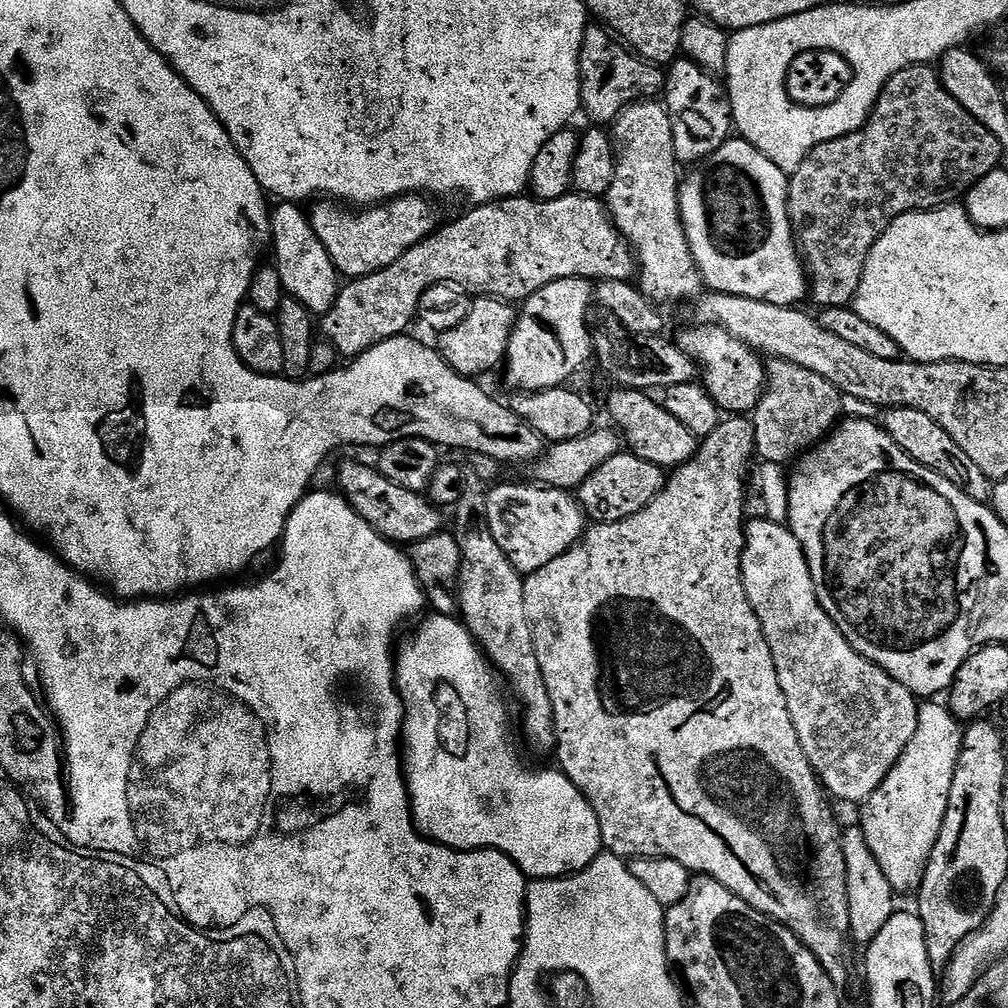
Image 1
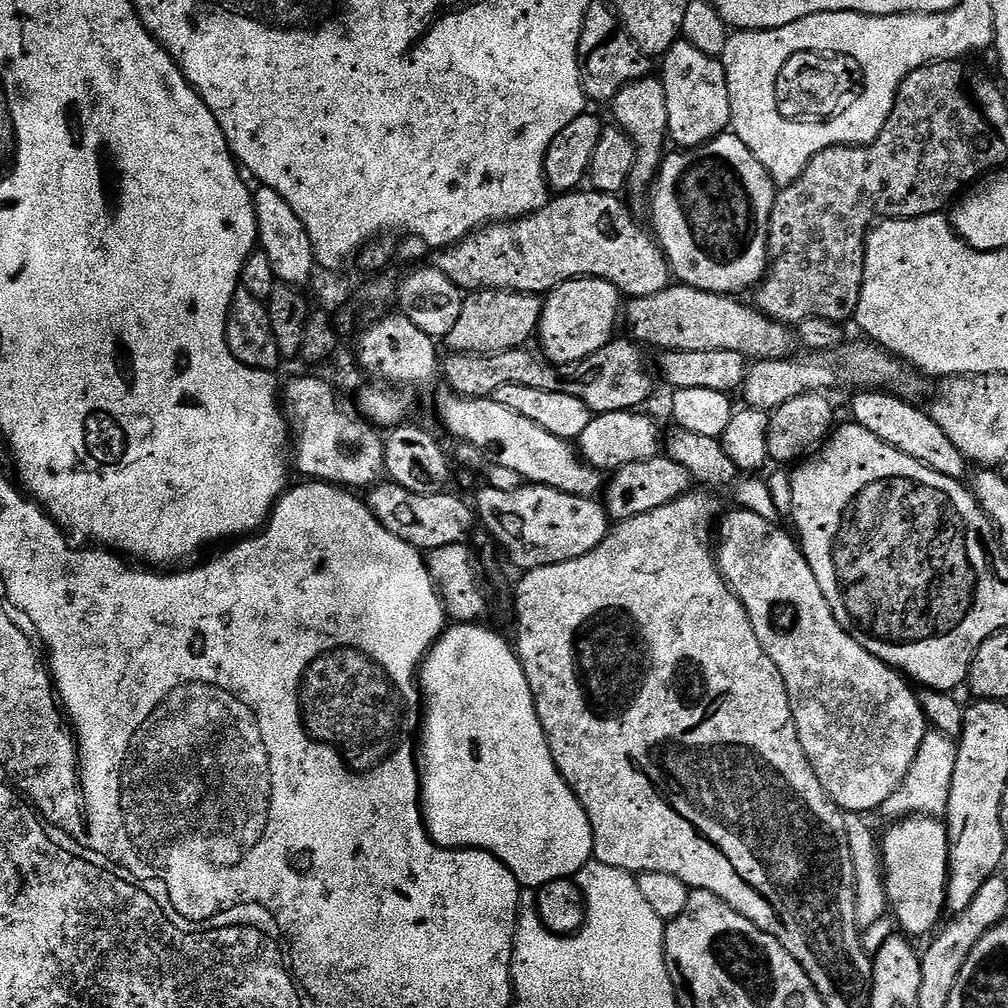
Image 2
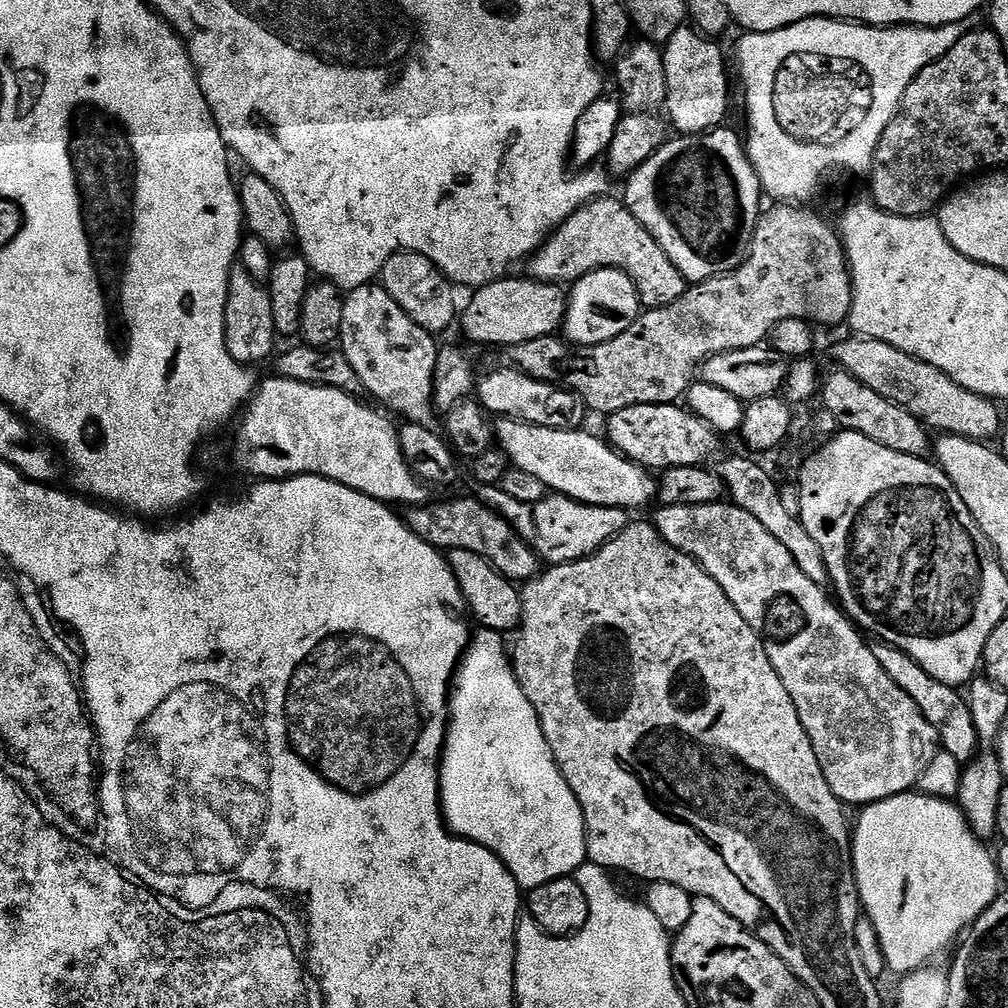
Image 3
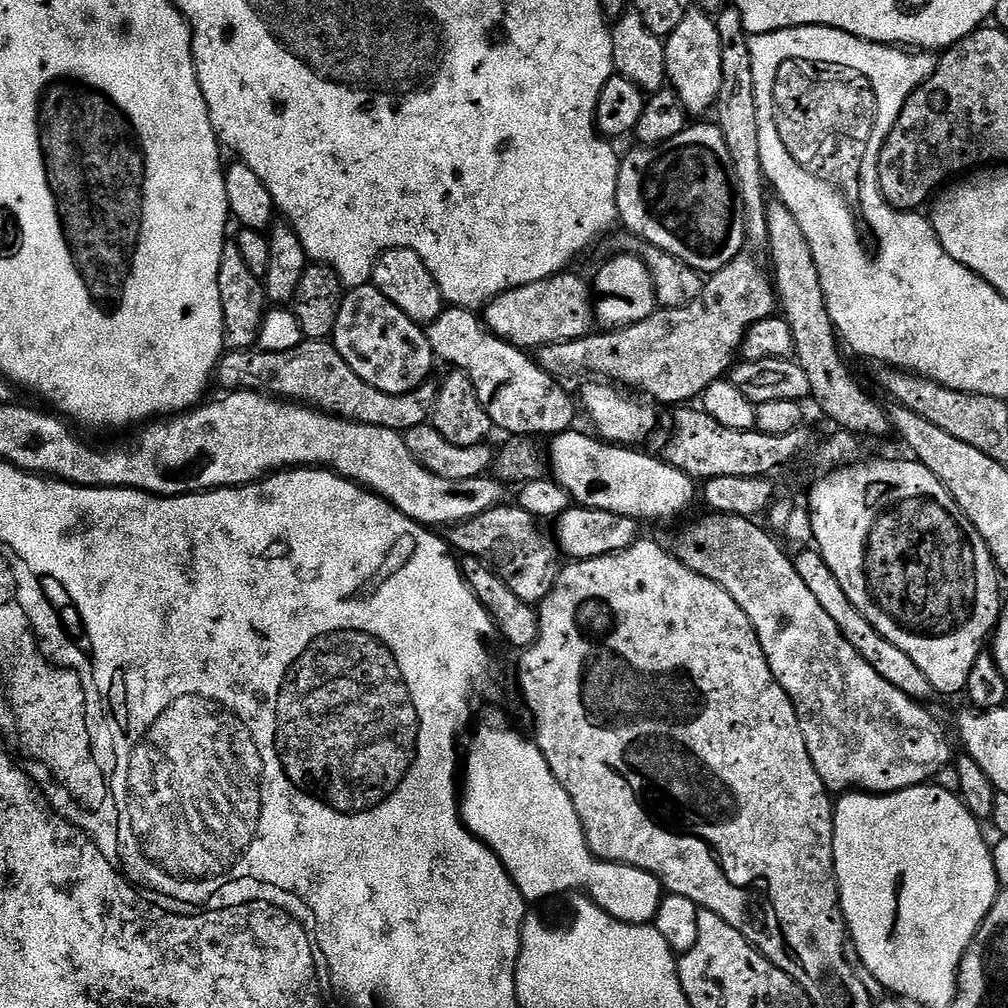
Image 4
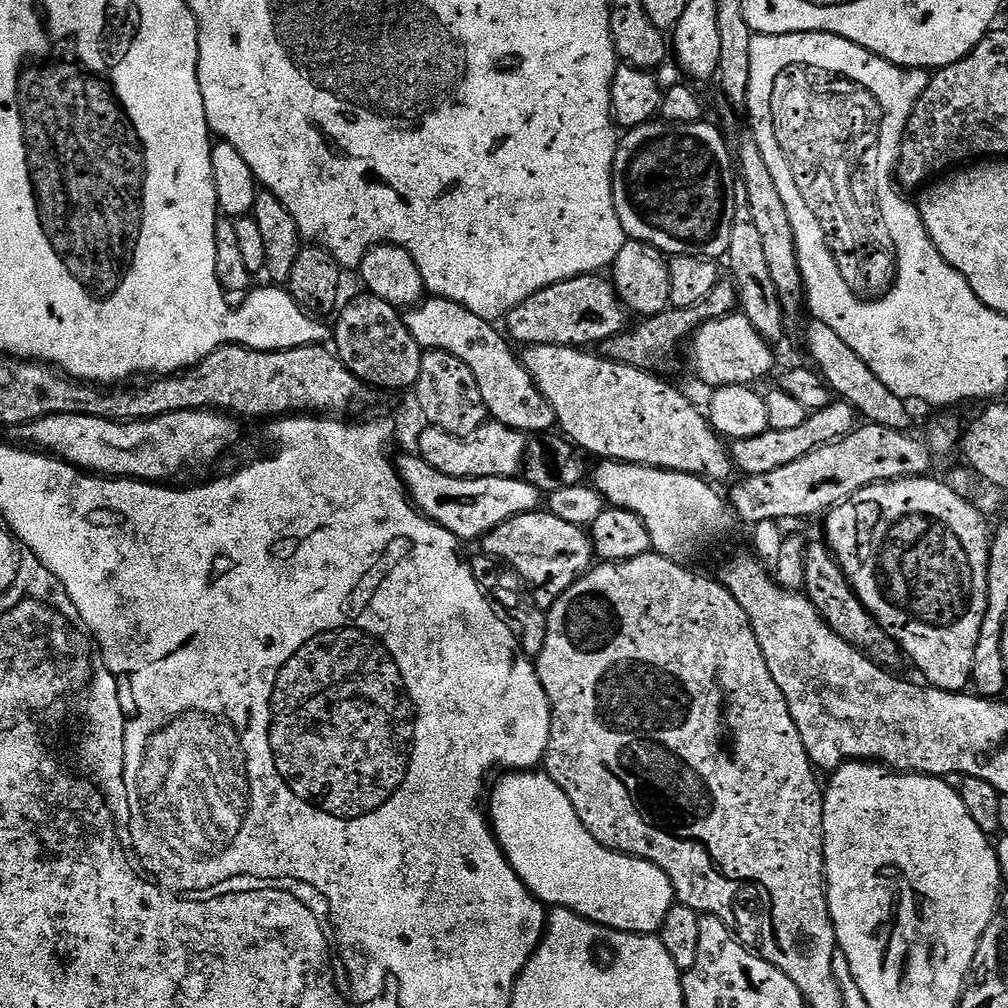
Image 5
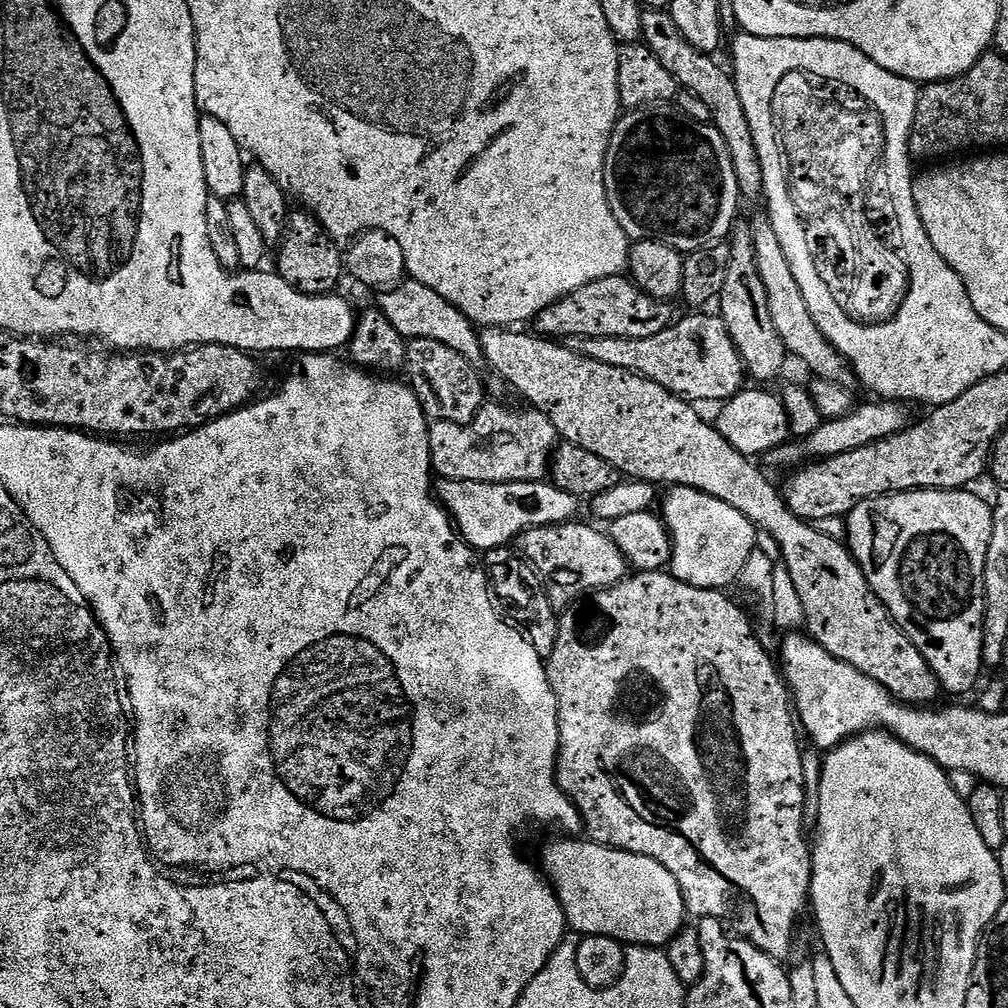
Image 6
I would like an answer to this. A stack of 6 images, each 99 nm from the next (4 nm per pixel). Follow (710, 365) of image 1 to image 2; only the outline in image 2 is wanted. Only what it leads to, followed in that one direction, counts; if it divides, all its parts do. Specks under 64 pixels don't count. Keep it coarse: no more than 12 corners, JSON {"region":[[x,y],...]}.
{"region":[[879,344],[757,363],[743,403],[771,413],[844,376],[904,396],[925,381]]}

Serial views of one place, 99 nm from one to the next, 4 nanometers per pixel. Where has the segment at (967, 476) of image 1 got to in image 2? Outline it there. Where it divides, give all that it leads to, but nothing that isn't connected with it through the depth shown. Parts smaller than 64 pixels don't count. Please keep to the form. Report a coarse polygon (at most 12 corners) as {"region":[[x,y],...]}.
{"region":[[860,390],[851,419],[955,480],[964,455],[925,409]]}

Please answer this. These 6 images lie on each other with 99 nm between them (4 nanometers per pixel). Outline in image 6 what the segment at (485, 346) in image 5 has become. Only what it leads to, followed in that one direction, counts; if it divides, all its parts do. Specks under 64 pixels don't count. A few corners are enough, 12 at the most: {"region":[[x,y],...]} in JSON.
{"region":[[408,278],[378,308],[405,341],[430,338],[481,363],[477,325]]}

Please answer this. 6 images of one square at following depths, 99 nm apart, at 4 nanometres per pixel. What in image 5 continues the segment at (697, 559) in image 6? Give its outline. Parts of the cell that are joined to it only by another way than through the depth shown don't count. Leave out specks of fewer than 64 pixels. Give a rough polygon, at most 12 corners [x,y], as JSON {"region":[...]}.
{"region":[[620,460],[590,472],[644,520],[652,551],[688,560],[738,524],[705,477]]}

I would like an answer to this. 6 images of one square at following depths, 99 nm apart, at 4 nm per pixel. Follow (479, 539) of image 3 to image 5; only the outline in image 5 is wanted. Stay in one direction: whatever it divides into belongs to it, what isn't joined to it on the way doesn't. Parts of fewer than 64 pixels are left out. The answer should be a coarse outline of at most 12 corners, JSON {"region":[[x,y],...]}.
{"region":[[547,510],[484,535],[549,601],[594,567],[591,535]]}

